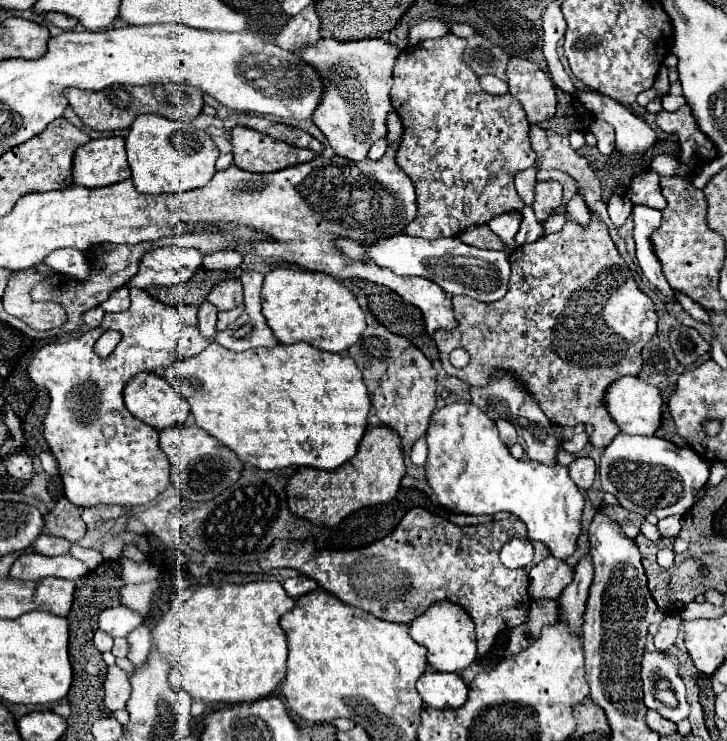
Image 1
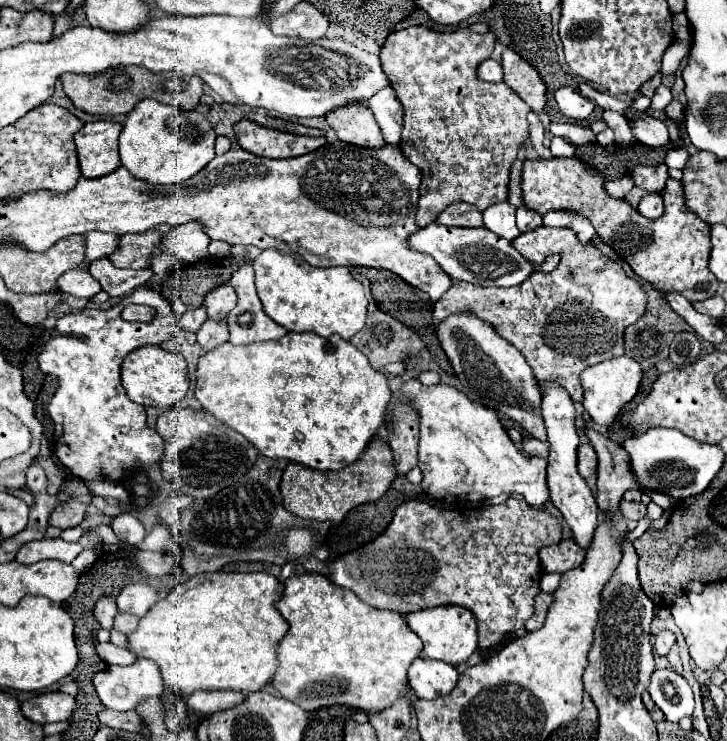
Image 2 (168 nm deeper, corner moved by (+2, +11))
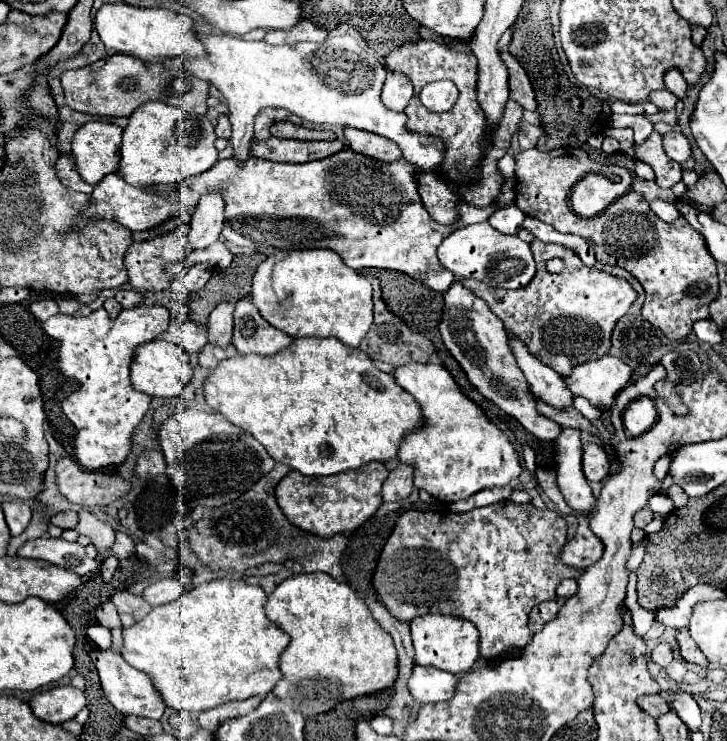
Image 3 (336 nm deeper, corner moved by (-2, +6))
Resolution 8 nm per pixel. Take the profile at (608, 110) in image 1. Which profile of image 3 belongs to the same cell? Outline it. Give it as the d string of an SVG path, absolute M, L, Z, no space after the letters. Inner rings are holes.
M666 133L664 135L664 149L670 159L676 163L686 163L692 157L692 145L682 133Z

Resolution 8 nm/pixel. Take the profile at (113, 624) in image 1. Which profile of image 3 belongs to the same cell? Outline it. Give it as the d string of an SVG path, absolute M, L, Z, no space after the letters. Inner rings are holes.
M164 577L144 589L144 599L152 607L156 607L156 605L164 605L178 599L182 593L184 593L184 585L176 577Z

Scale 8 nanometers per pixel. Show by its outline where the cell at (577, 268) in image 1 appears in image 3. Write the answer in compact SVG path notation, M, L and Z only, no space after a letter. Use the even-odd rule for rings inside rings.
M534 239L530 247L536 259L536 275L526 287L506 291L488 287L476 279L464 279L462 283L472 287L472 291L488 303L492 313L528 343L532 355L540 357L542 363L552 367L558 375L566 377L572 365L608 355L612 329L616 321L628 313L636 293L626 279L618 279L596 267L586 267L576 253L562 245L546 245ZM552 257L562 257L566 263L566 269L558 275L546 271L546 261Z

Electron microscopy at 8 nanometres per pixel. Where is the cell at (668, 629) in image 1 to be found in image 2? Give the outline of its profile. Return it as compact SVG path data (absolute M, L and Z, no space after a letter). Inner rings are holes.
M660 630L656 636L654 636L654 650L660 654L660 656L666 656L672 648L672 644L676 642L676 636L670 632L670 630Z

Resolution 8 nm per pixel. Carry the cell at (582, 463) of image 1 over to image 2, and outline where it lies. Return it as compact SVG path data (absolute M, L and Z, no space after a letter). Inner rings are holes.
M580 444L578 446L578 472L582 478L588 478L596 472L596 452L592 448L592 444Z

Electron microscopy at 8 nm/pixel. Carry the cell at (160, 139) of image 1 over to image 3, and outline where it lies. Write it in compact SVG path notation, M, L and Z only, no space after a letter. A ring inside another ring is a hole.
M148 101L130 115L130 123L124 129L120 147L120 173L130 185L136 187L154 187L168 183L182 189L182 185L192 175L208 171L218 161L214 141L214 127L206 117L182 111L180 107L168 103Z

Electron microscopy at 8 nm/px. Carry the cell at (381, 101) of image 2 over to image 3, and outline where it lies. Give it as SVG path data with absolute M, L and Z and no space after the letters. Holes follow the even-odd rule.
M384 65L384 69L386 69L386 83L384 83L384 87L382 87L382 103L388 107L388 109L392 109L392 111L404 111L406 109L406 105L410 103L410 99L412 99L412 81L404 75L404 73L398 73L398 71L394 71L394 69L388 69L386 65Z

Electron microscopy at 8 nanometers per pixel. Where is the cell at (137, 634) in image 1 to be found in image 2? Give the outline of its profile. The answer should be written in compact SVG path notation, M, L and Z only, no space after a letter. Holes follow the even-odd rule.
M138 658L132 666L108 666L97 673L94 688L106 708L134 710L146 696L160 696L164 680L152 660Z

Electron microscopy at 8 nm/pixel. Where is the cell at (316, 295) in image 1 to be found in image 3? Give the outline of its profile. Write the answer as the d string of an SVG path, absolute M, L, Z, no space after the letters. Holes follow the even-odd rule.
M302 249L284 259L266 257L252 279L252 303L276 329L294 339L336 337L348 347L358 347L372 325L372 285L358 271L344 265L330 249Z

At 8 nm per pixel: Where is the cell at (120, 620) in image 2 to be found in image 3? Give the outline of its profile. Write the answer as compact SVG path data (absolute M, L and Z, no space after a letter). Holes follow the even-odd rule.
M116 591L112 595L112 603L118 609L120 621L124 627L134 625L136 621L140 621L152 607L148 605L148 601L144 601L142 595L132 595L128 591Z

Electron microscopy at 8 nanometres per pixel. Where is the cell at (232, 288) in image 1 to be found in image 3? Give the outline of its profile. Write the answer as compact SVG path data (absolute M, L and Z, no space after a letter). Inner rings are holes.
M218 305L208 319L208 343L216 345L216 347L228 347L232 345L232 331L234 331L234 323L232 323L232 313L234 313L234 305Z

